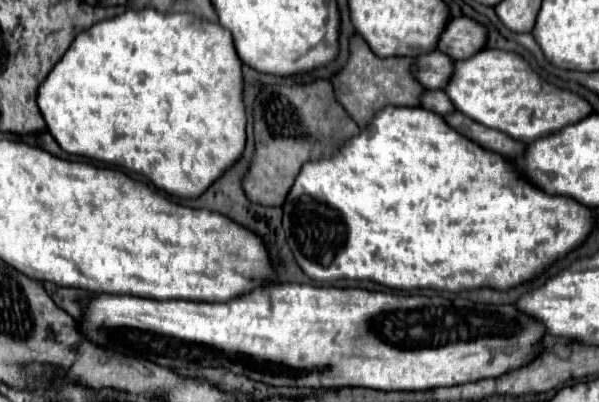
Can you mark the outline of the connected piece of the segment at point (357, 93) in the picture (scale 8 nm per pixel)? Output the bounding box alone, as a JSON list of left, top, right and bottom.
[331,36,423,126]

